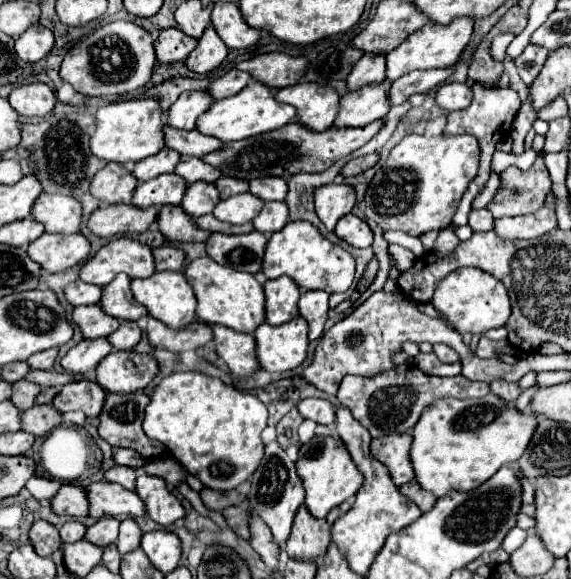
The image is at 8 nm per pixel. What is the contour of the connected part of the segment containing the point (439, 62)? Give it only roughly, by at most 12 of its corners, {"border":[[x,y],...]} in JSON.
{"border":[[425,24],[387,54],[387,78],[453,66],[473,24]]}

